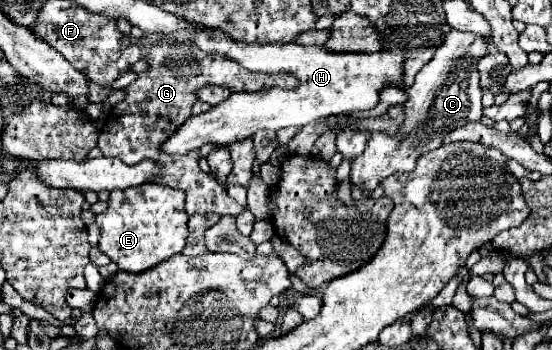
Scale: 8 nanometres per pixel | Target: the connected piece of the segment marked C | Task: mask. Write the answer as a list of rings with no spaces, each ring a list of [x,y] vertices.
[[[450,31],[446,35],[446,41],[436,49],[432,61],[416,75],[414,85],[406,89],[408,101],[402,131],[398,135],[372,133],[364,153],[352,161],[352,187],[358,187],[362,193],[372,193],[388,175],[412,171],[416,167],[416,157],[440,147],[450,129],[482,119],[482,89],[476,61],[486,55],[486,51],[484,37],[462,31]]]

